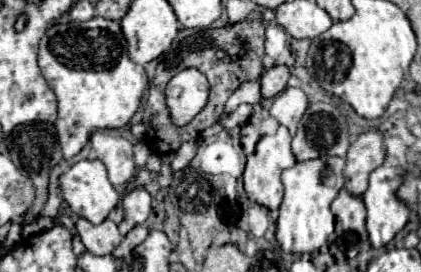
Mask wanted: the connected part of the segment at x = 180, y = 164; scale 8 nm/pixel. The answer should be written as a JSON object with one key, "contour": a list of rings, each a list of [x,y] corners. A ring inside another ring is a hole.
{"contour":[[[183,144],[177,152],[175,152],[175,158],[171,162],[171,168],[173,170],[181,170],[185,168],[197,154],[197,144]]]}

